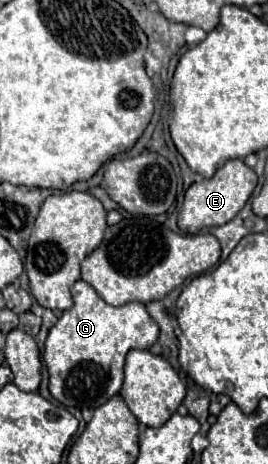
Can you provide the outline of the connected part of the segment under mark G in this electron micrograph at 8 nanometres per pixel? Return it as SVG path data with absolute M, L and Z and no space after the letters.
M77 281L71 287L75 305L49 329L43 359L49 369L49 391L67 407L97 409L119 393L123 385L123 361L131 349L149 349L159 335L157 323L139 301L121 307L107 305L95 289Z

